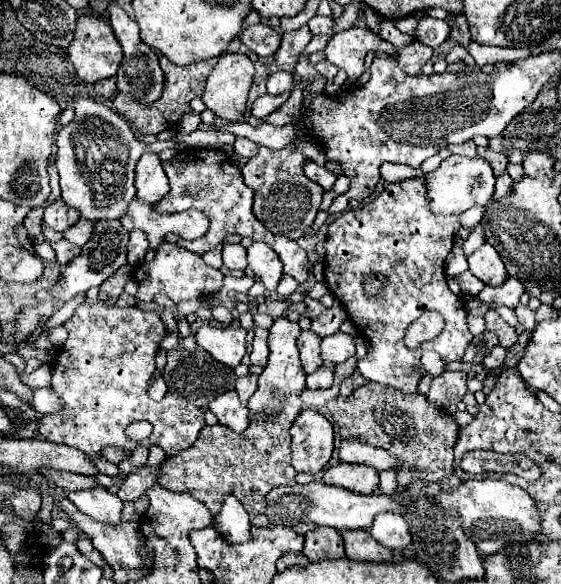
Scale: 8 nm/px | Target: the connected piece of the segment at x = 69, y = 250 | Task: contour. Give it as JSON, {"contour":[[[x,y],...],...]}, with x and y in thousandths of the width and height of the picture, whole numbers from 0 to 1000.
{"contour":[[[119,411],[91,414],[91,425],[98,428],[98,435],[102,435],[102,449],[105,449],[109,455],[123,452],[123,449],[127,449],[134,438],[141,438],[141,432],[144,432],[144,425],[141,425],[141,421],[134,421],[134,418],[119,414]]]}

